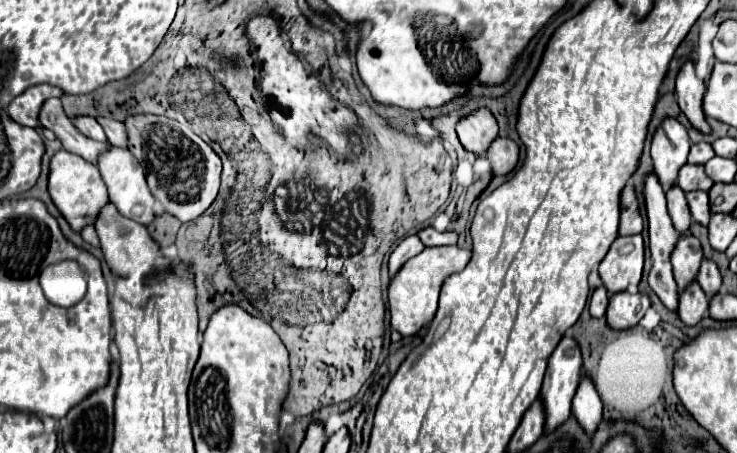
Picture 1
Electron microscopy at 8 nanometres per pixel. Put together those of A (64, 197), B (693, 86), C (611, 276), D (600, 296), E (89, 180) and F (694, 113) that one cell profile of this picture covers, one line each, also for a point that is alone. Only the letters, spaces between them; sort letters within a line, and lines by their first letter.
A E
B F
C
D

